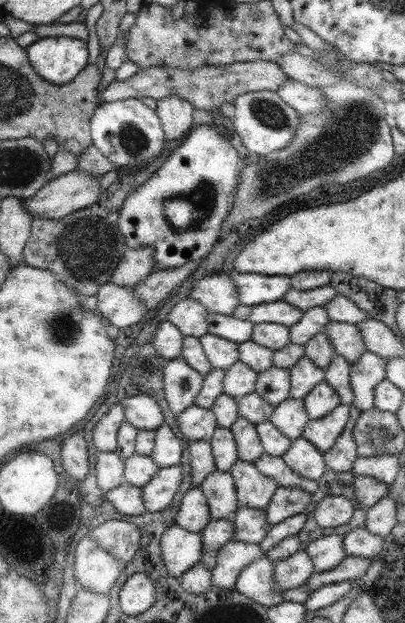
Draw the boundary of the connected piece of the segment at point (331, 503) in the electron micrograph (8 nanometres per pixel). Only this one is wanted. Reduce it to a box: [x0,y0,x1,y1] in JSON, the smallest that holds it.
[313,496,353,527]

